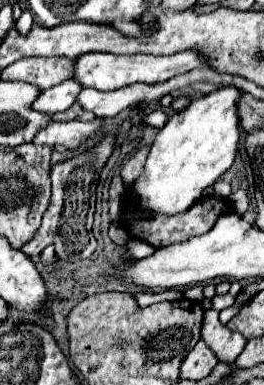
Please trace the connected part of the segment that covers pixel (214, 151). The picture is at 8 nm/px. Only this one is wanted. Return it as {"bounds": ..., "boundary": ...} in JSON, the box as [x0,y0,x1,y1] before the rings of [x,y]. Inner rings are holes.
{"bounds":[131,85,243,215],"boundary":[[[225,85],[213,93],[191,99],[189,107],[175,113],[165,123],[151,145],[143,173],[131,189],[131,195],[139,199],[139,209],[143,213],[175,215],[187,211],[203,191],[233,165],[237,145],[243,137],[237,109],[241,97],[241,89]]]}

